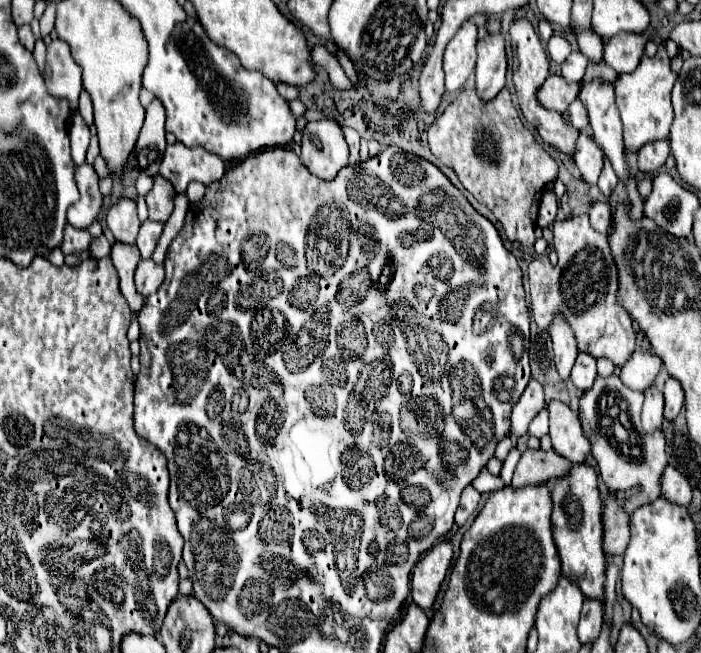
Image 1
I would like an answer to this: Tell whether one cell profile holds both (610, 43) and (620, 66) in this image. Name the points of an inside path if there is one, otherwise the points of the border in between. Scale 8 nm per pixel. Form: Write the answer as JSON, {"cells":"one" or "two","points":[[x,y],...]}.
{"cells":"one","points":[[616,55]]}

